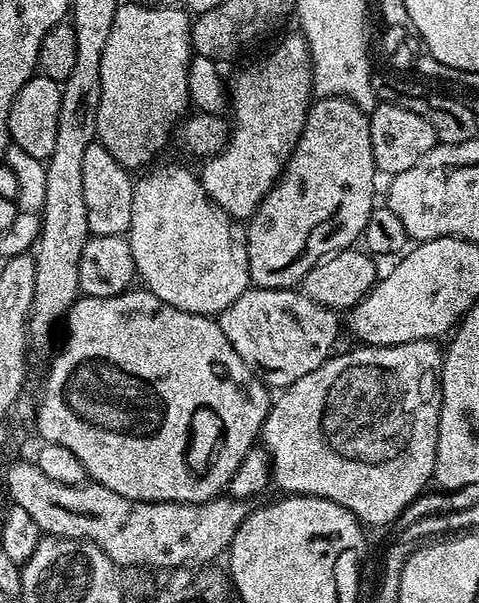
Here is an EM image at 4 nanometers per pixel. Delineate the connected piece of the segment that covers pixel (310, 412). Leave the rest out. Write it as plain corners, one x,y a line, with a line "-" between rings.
433,339
421,341
409,341
405,345
393,345
392,347
367,347
359,349
363,351
347,351
344,355
332,354
330,359
313,373
305,373
301,381
282,388
274,396
271,408
263,422
261,443
267,456
271,459
270,478
280,487
280,492
292,495
316,495
319,499
328,499
353,513
359,518
360,523
391,523
423,490
427,482
432,482
435,474
435,458
437,457
437,429
439,428
439,406
441,405
441,393
439,392
439,371
443,367
443,351
440,344

